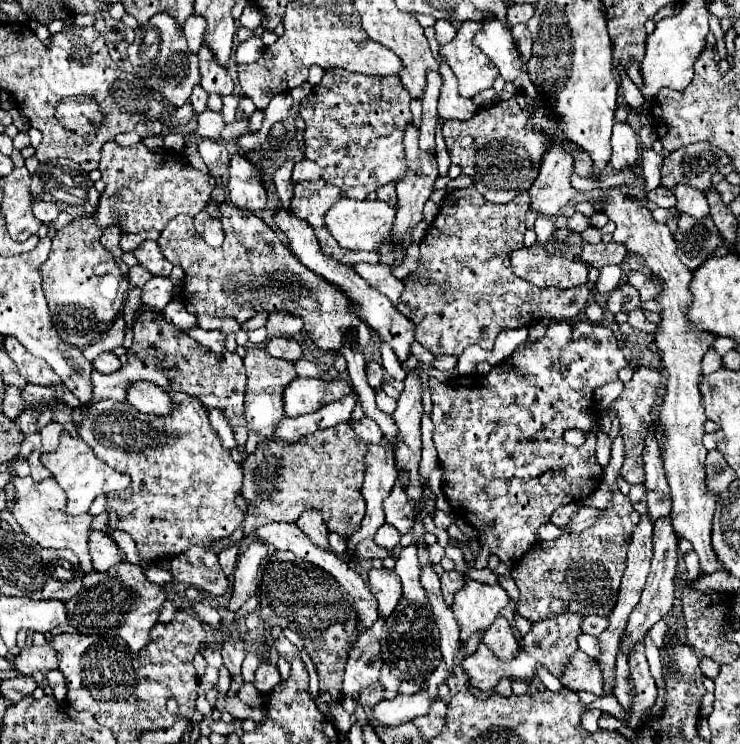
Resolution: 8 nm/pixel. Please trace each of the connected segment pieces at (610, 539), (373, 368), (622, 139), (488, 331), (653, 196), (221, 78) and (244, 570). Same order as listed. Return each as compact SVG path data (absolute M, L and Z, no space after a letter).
M622 438L614 440L612 458L604 468L604 482L612 490L612 500L598 514L598 520L592 528L586 528L578 534L562 534L556 540L536 542L518 562L512 564L512 578L520 590L518 614L530 622L540 622L562 612L576 614L598 614L608 616L616 606L618 588L622 574L626 570L626 552L632 542L640 514L630 506L628 496L618 490L616 478L620 476L624 460Z
M368 362L366 364L366 378L368 378L368 384L376 390L376 388L380 388L382 384L384 384L384 368L378 364L378 362Z
M614 124L612 132L612 168L624 170L636 166L638 160L638 140L636 132L628 124Z
M474 186L450 190L442 204L440 212L430 224L424 240L420 242L422 260L414 274L410 274L404 284L404 294L400 302L400 312L410 318L420 334L422 346L434 356L450 354L460 356L470 344L478 344L484 350L494 346L496 336L502 330L512 330L520 326L530 326L538 320L572 320L576 318L588 304L590 290L586 286L578 286L578 290L558 290L558 288L536 288L524 282L522 278L514 278L510 270L510 252L524 246L524 214L530 206L528 194L518 194L514 200L506 204L494 204L482 198Z
M658 186L658 188L652 190L652 192L648 192L644 198L650 200L650 202L654 202L654 204L660 206L660 208L674 208L674 206L676 206L676 196L674 196L674 192L668 190L668 188L662 188L662 186Z
M206 46L200 48L198 52L198 60L200 60L200 86L210 92L210 94L218 94L218 96L226 96L234 92L234 82L228 76L226 68L218 66L214 62L214 54L210 54L210 50L206 50Z
M252 542L238 558L238 566L234 570L234 584L232 584L232 598L228 604L230 612L236 612L250 596L256 594L260 584L260 568L262 560L268 556L268 548L262 542Z

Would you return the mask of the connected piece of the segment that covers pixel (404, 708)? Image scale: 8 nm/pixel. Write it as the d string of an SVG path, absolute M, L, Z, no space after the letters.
M444 662L428 676L428 682L424 688L420 688L416 694L408 696L396 696L392 700L382 700L374 706L374 718L380 726L398 726L404 722L410 722L412 718L424 716L430 710L430 704L438 698L438 686L446 682L446 678L452 672L446 668Z

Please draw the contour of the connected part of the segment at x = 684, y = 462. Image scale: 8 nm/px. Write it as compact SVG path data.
M620 188L610 190L610 196L604 202L606 202L608 218L616 224L614 242L624 244L628 252L636 254L642 260L644 268L650 274L662 280L662 292L656 296L656 302L662 304L662 312L660 312L662 320L654 336L658 348L662 350L662 362L668 376L666 394L660 410L660 436L662 436L662 460L672 494L670 518L676 536L692 542L700 558L702 570L706 570L706 574L712 574L722 570L722 566L718 566L714 552L710 552L710 522L712 522L716 498L706 494L704 462L708 450L702 444L706 414L700 394L700 374L702 374L700 360L716 338L714 334L702 334L700 330L694 330L694 326L690 326L690 320L686 318L686 306L690 304L688 286L692 282L692 272L680 262L676 254L676 242L668 226L656 222L650 210L636 204L636 200L624 196Z

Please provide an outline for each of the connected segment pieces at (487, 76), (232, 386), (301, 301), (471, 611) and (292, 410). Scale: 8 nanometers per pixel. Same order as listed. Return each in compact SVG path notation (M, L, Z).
M466 20L458 28L456 38L438 50L440 58L452 68L462 98L472 98L490 88L498 76L498 68L472 44L478 26L478 22Z
M142 310L136 314L134 324L134 344L128 354L128 364L122 366L114 374L100 374L92 370L92 400L98 402L102 398L110 398L116 402L126 400L126 386L136 382L138 378L154 382L164 390L176 390L194 394L208 408L224 410L224 416L230 420L238 444L244 444L248 438L248 428L244 420L244 390L246 390L246 372L242 358L236 352L214 354L210 350L202 350L198 342L190 342L186 334L178 334L178 328L162 318L162 314L154 314L154 310Z
M228 202L220 204L218 210L224 231L220 248L210 248L194 230L194 220L186 214L168 222L158 238L164 258L184 270L180 294L186 310L196 316L238 316L244 312L244 322L248 322L260 312L286 308L292 314L306 318L304 330L318 348L338 350L348 328L356 320L350 300L342 296L340 290L334 290L334 286L326 286L326 282L322 282L322 278L318 278L310 268L302 266L302 262L286 250L286 244L280 242L278 234L250 210L236 208Z
M466 576L464 586L456 592L452 612L460 626L460 640L466 642L476 630L486 630L498 612L510 602L500 584L482 584Z
M294 378L284 388L284 414L288 418L304 416L330 402L336 402L350 392L352 386L342 378L330 382L324 382L320 378Z

